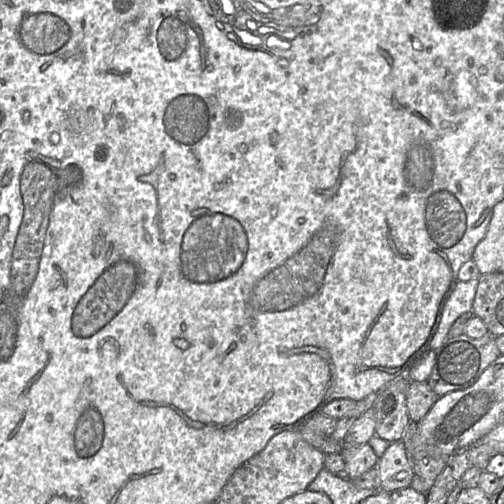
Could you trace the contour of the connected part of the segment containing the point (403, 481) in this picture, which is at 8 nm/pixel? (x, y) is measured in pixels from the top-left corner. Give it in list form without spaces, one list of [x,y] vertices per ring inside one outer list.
[[[401,441],[389,445],[379,458],[377,469],[380,475],[379,489],[388,493],[409,487],[415,477],[412,459]]]

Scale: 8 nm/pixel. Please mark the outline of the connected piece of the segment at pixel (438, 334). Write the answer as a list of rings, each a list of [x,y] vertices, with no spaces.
[[[478,278],[456,283],[444,304],[440,323],[429,343],[430,350],[439,349],[448,339],[449,330],[456,319],[462,314],[472,311],[478,283]]]

